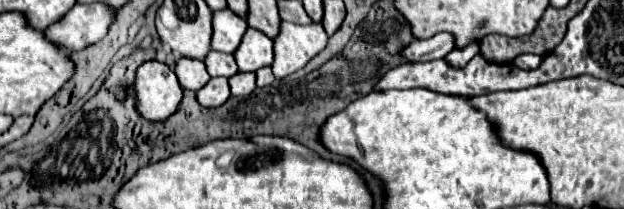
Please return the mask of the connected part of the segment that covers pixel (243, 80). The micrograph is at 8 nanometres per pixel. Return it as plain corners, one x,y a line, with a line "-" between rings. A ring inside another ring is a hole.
238,72
234,78
230,78
230,90
232,96
246,96
250,92
254,92
256,82
254,82
256,74
254,72

